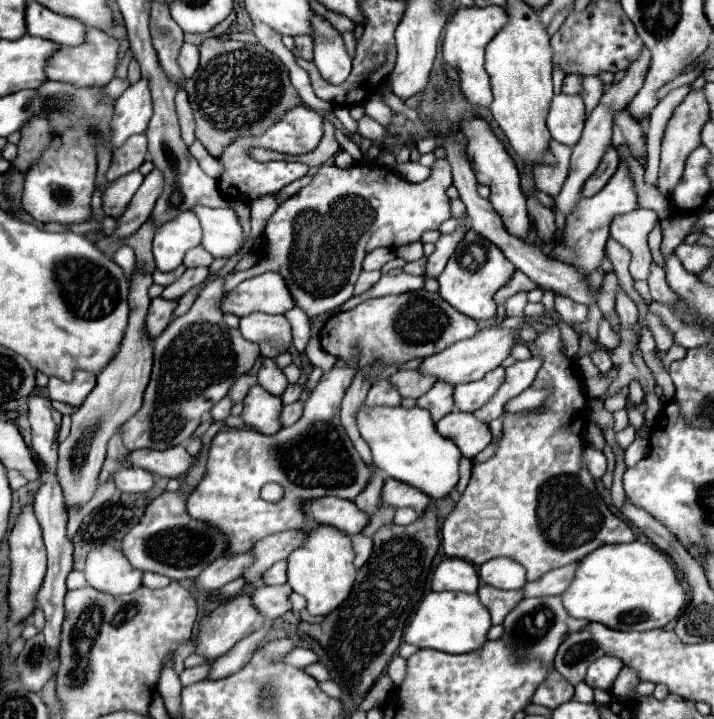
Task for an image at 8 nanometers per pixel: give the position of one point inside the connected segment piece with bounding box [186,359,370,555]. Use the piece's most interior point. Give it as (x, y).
(314, 458)

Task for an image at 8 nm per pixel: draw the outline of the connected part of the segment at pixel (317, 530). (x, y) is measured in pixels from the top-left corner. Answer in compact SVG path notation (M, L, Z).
M316 525L306 531L300 547L288 555L288 585L308 601L308 611L312 615L328 615L334 611L350 593L356 579L354 551L350 535L342 533L330 525Z

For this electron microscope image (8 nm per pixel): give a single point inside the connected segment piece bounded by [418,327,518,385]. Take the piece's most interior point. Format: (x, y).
(468, 360)

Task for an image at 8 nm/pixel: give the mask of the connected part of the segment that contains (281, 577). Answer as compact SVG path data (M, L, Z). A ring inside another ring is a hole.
M278 561L274 563L266 573L264 573L264 583L266 585L284 585L286 583L286 563Z

